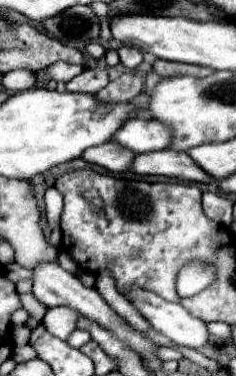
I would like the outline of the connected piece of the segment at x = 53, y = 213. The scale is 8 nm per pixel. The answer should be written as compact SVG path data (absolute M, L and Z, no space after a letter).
M49 187L45 191L45 213L47 213L47 223L51 231L59 227L61 211L63 211L63 197L55 187Z

